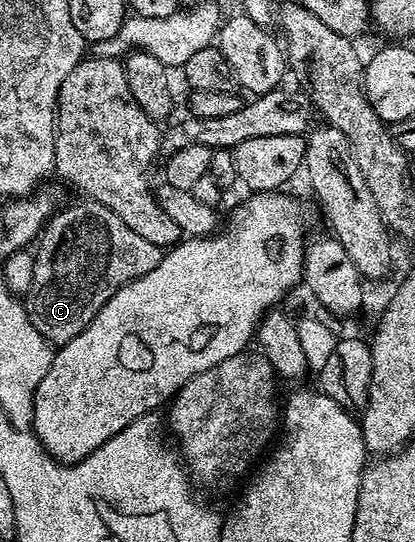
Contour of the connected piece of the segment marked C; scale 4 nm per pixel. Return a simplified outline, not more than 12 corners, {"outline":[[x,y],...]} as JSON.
{"outline":[[100,202],[60,209],[38,239],[25,305],[73,340],[164,247]]}

